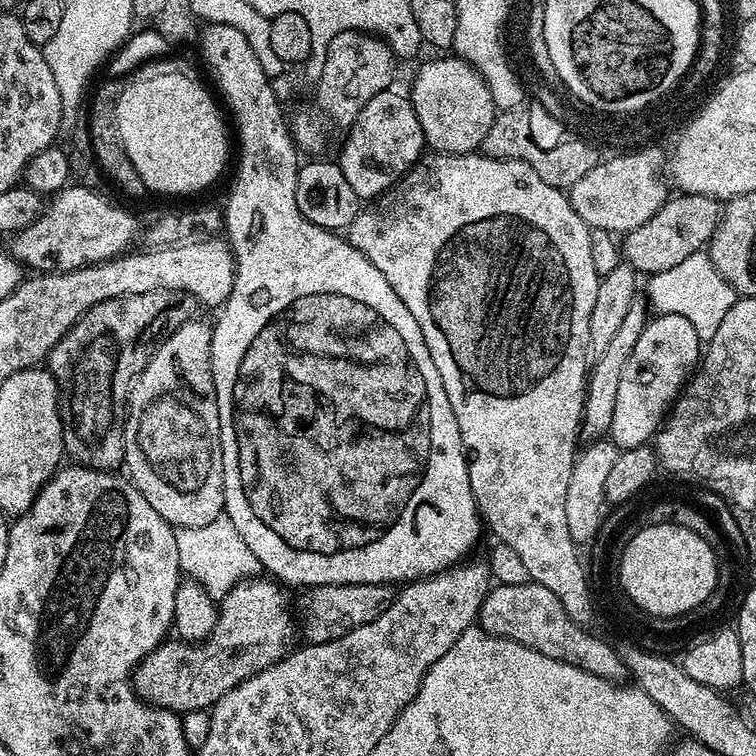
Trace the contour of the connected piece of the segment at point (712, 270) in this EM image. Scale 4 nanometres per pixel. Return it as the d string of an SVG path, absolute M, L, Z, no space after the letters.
M702 250L690 255L685 261L678 262L677 266L672 266L669 270L653 273L647 280L646 300L651 309L658 314L679 314L689 319L702 342L712 340L734 299L732 287L722 279L712 260Z

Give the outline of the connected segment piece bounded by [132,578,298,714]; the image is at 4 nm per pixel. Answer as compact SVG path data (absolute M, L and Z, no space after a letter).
M245 578L241 584L236 584L225 595L218 604L216 614L216 625L210 635L199 642L177 642L175 639L169 638L154 649L150 654L146 654L146 658L142 658L142 662L132 670L132 688L140 697L148 704L152 704L155 708L165 708L177 714L193 712L194 710L208 710L212 705L218 702L218 698L222 698L222 694L228 694L230 690L234 690L234 686L238 686L242 682L246 682L246 678L250 678L254 674L258 674L262 670L266 670L270 666L274 666L278 661L288 655L293 647L292 635L295 637L298 632L298 624L294 619L294 604L288 601L288 596L283 592L285 589L281 587L275 579L272 578Z

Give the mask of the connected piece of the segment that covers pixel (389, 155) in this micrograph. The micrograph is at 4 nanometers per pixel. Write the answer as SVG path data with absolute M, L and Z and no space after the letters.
M391 88L370 98L345 135L347 138L338 157L338 163L346 177L346 182L353 186L354 192L361 200L375 199L387 191L420 159L426 146L422 126L418 123L418 116L414 112L411 99L405 93L402 95L396 91Z

